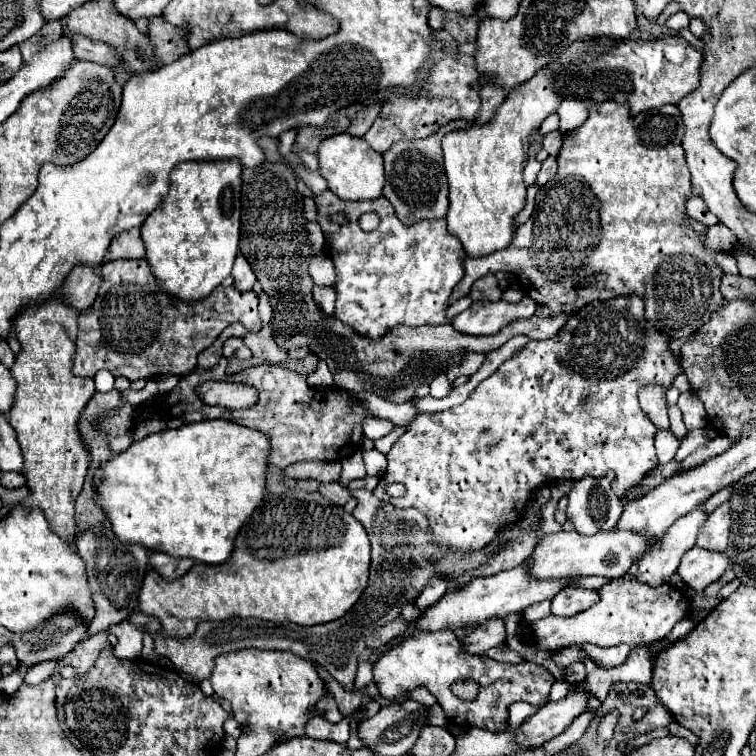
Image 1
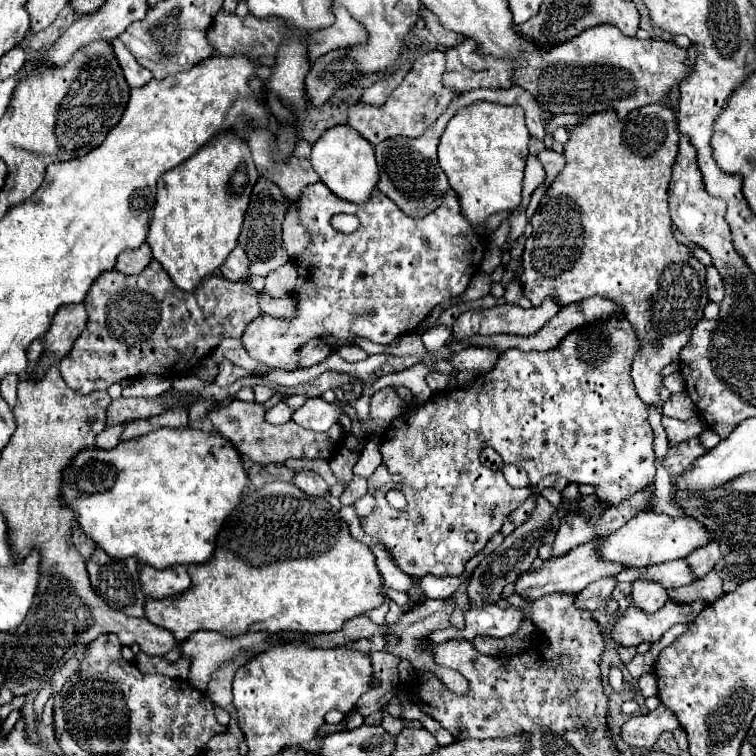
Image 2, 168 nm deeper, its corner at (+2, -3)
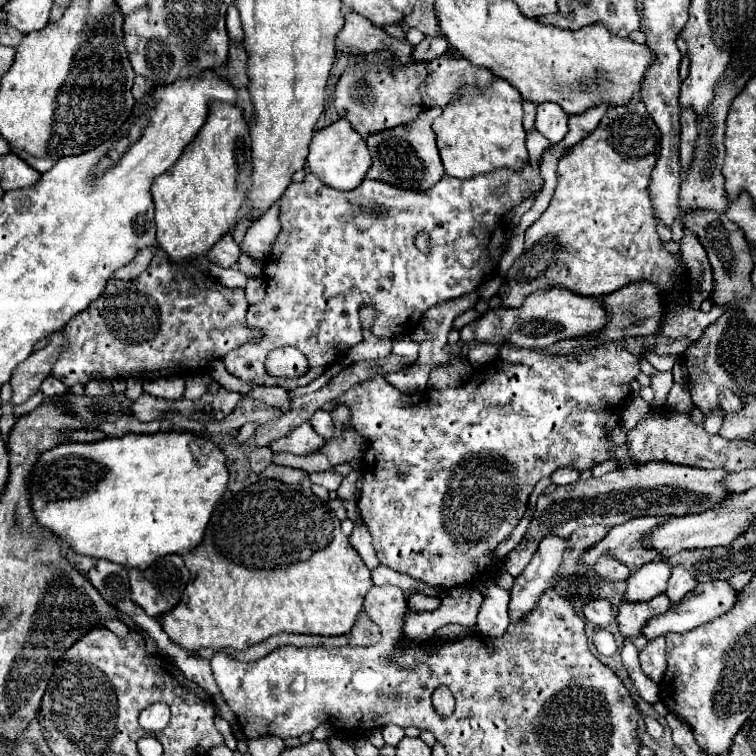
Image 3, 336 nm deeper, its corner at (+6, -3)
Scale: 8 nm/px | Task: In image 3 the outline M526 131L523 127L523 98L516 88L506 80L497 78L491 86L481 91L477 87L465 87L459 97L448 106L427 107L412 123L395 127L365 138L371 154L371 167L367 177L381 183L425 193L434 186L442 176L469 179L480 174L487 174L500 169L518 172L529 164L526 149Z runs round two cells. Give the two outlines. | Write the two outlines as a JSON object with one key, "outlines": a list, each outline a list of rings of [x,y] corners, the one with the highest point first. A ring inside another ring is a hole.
{"outlines":[[[[497,78],[483,91],[477,87],[465,87],[459,97],[445,106],[441,116],[434,120],[433,130],[437,136],[437,147],[445,175],[469,179],[480,174],[500,171],[500,169],[518,172],[529,164],[525,144],[527,133],[523,127],[523,98],[516,88],[504,79]]],[[[440,106],[427,107],[417,119],[406,126],[367,136],[365,140],[371,154],[371,167],[368,169],[367,177],[403,190],[420,193],[425,193],[438,183],[445,172],[439,156],[433,123],[438,116],[441,116],[442,111],[443,108]]]]}

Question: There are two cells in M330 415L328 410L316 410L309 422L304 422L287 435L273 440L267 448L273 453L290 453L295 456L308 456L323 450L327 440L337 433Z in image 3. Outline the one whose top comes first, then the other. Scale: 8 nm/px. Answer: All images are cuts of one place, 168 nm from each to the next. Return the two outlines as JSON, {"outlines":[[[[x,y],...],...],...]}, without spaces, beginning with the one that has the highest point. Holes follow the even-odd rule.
{"outlines":[[[[318,409],[309,420],[309,423],[312,423],[313,427],[316,429],[316,433],[326,438],[326,441],[330,437],[334,437],[335,433],[337,433],[334,420],[332,420],[332,416],[330,415],[330,411]]],[[[304,422],[297,428],[293,428],[287,435],[273,440],[268,444],[273,453],[290,453],[295,456],[308,456],[323,450],[326,438],[316,433],[312,423]]]]}

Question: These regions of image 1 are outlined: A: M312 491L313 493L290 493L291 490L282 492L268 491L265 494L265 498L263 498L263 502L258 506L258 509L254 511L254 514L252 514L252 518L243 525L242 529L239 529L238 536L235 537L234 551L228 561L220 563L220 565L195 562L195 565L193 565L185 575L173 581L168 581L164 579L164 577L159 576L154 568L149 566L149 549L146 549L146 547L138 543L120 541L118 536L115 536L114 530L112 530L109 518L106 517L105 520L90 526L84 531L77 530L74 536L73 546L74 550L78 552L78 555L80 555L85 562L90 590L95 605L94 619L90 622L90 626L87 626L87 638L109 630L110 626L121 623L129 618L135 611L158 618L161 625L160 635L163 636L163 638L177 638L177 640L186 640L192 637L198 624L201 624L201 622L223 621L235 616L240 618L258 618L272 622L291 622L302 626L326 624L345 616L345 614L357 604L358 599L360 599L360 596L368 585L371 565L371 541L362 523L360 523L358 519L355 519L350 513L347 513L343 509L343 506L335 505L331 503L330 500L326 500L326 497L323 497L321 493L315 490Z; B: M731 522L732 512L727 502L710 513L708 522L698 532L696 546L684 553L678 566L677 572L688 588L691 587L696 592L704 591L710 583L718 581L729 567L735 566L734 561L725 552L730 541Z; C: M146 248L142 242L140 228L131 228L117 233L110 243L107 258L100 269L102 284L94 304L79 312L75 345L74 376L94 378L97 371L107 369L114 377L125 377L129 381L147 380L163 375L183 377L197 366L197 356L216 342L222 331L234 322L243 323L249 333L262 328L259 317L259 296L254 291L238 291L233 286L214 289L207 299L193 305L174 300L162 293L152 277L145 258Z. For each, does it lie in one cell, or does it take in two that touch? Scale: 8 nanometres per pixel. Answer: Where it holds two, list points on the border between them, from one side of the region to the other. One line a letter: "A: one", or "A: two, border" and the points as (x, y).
A: two, border (150, 567), (143, 576), (137, 595), (137, 610)
B: two, border (696, 546), (712, 551), (724, 552)
C: two, border (106, 258), (125, 258), (144, 258)

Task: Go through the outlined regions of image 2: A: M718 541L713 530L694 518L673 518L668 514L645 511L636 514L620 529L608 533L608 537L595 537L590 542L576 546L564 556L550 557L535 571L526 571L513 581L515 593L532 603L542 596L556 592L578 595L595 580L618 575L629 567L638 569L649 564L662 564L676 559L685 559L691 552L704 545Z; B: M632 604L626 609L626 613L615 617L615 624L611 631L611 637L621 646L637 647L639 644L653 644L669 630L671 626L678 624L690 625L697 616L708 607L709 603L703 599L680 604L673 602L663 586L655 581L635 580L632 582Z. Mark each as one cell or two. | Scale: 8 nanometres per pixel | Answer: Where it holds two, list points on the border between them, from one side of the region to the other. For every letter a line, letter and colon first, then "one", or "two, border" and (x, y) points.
A: two, border (600, 538), (597, 546), (597, 556), (602, 560), (619, 562), (627, 567)
B: two, border (670, 599), (652, 612), (643, 611), (631, 605)

